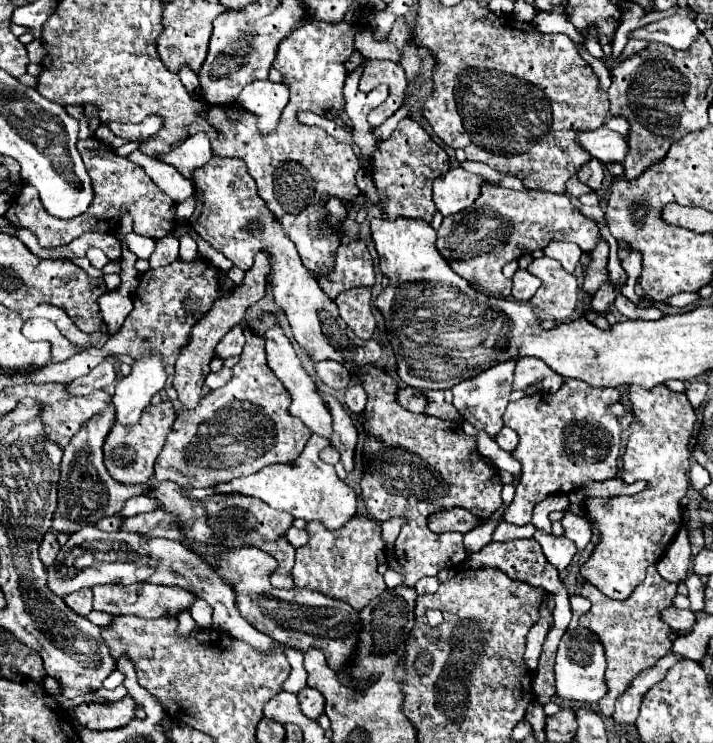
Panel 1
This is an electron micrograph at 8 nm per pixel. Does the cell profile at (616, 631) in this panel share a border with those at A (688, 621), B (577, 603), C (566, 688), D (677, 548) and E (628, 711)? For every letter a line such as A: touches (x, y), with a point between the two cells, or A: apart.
A: touches (664, 621)
B: touches (586, 611)
C: touches (604, 658)
D: touches (662, 577)
E: touches (635, 677)

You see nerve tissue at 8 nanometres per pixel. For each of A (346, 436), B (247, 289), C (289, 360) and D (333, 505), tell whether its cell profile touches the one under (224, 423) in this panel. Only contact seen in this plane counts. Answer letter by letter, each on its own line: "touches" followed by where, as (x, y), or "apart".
A: apart
B: touches (195, 408)
C: touches (285, 387)
D: touches (267, 465)

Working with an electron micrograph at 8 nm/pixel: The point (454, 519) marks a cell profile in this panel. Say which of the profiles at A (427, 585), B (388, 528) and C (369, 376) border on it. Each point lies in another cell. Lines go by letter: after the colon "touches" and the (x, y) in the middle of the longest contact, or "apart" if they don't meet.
A: apart
B: apart
C: touches (451, 530)

